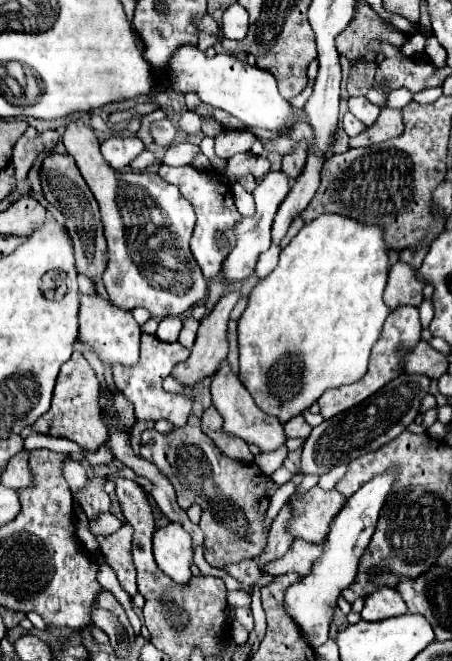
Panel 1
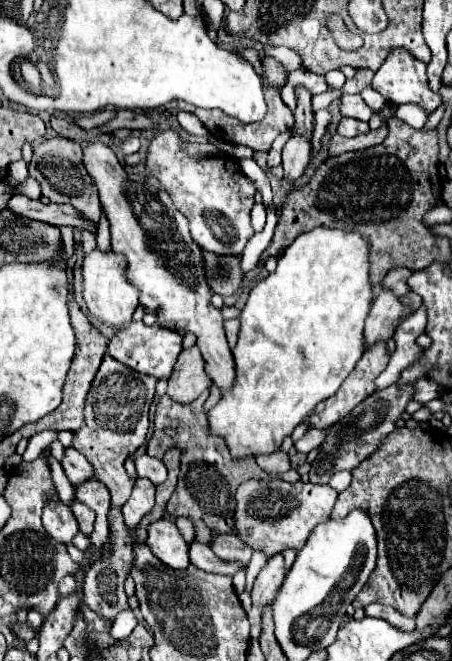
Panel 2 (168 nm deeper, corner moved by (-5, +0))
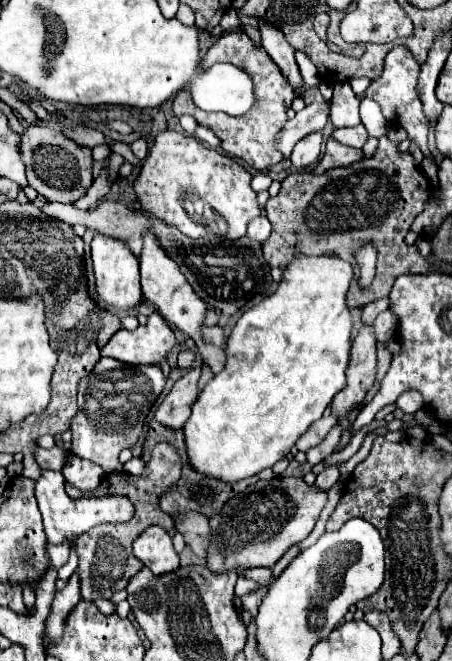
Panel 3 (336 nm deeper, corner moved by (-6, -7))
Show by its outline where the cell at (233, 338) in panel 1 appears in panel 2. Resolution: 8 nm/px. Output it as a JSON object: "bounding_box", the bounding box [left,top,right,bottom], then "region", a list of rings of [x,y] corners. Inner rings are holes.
{"bounding_box":[224,318,240,349],"region":[[[238,318],[225,320],[224,329],[229,343],[230,349],[233,349],[238,340],[238,331],[240,329],[240,321]]]}

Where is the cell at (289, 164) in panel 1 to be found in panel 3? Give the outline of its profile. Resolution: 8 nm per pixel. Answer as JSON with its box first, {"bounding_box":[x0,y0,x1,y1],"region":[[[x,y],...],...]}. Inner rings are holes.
{"bounding_box":[259,22,305,98],"region":[[[259,22],[259,30],[261,30],[261,42],[265,52],[273,58],[273,62],[279,66],[279,70],[283,72],[283,76],[291,82],[291,86],[295,88],[295,94],[299,98],[305,98],[305,82],[299,74],[299,66],[293,58],[293,48],[285,42],[281,30],[273,28],[271,24]]]}

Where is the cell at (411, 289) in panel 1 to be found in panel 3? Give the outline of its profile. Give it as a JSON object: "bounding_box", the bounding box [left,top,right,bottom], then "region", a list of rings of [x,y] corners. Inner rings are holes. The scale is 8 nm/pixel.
{"bounding_box":[333,326,377,418],"region":[[[365,326],[353,340],[351,362],[347,368],[347,386],[333,398],[333,410],[341,418],[357,406],[371,390],[377,374],[377,336],[375,328]]]}

